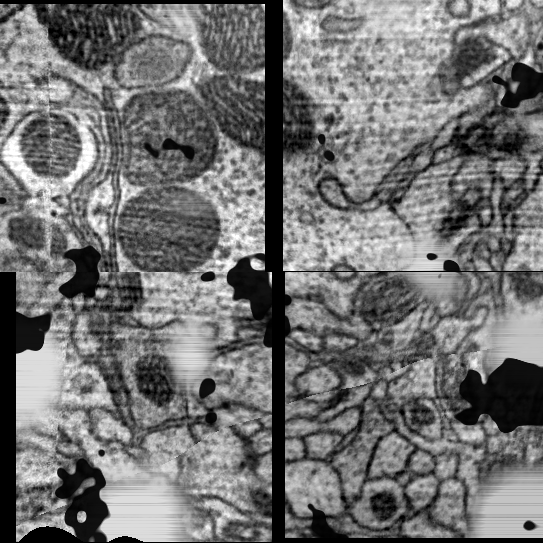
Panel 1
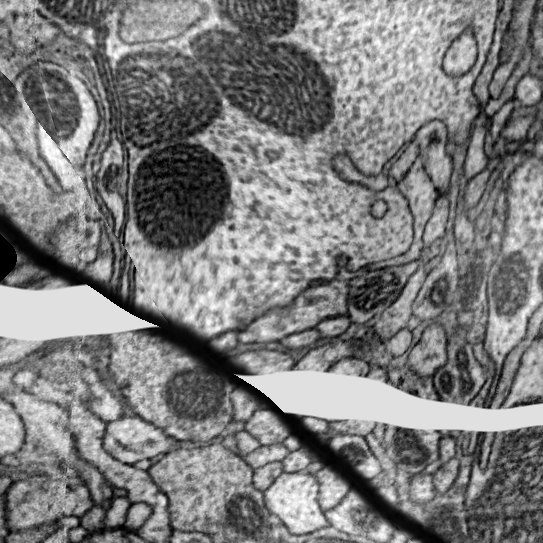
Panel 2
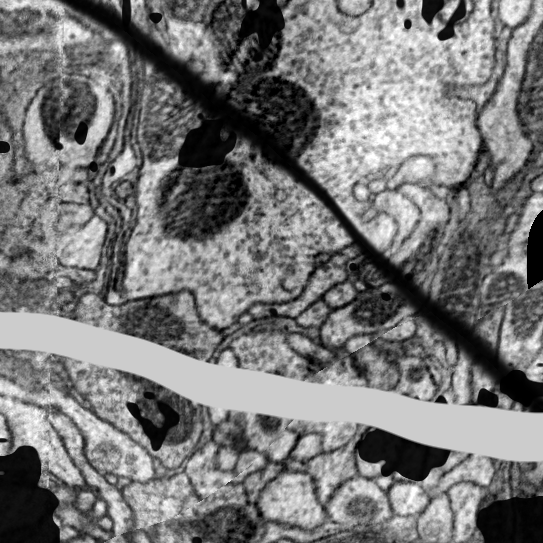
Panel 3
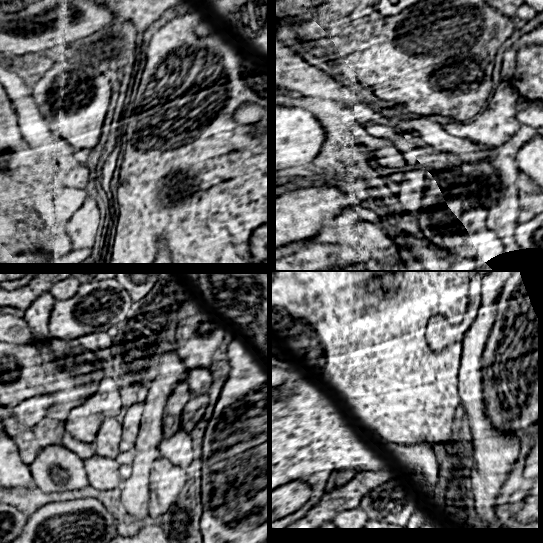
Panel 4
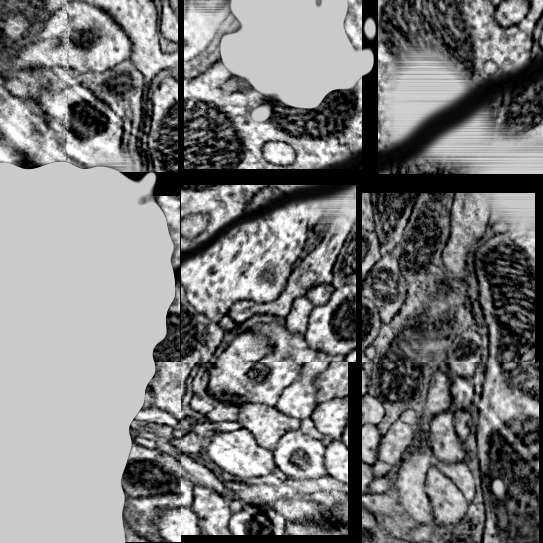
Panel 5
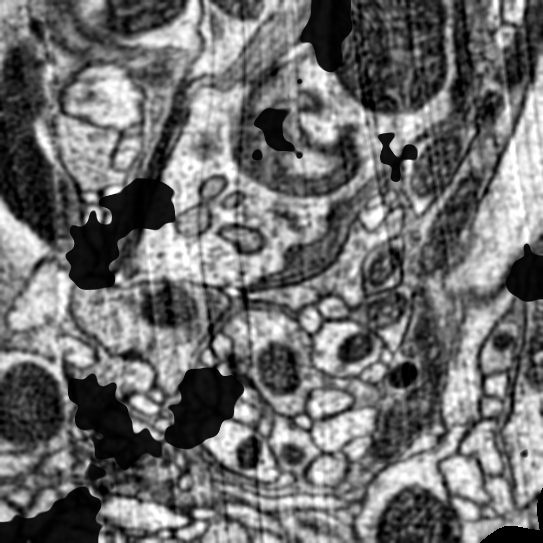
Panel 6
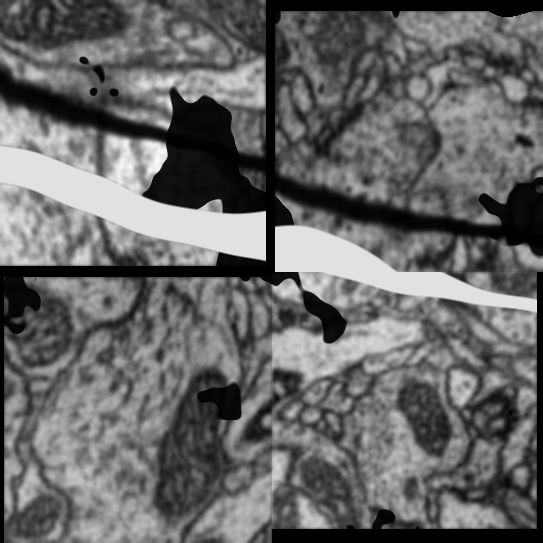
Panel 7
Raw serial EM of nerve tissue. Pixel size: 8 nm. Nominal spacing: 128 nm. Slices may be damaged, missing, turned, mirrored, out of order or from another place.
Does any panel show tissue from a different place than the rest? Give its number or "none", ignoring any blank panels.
7

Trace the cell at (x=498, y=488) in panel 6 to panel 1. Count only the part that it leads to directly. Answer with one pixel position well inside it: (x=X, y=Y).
(x=469, y=433)

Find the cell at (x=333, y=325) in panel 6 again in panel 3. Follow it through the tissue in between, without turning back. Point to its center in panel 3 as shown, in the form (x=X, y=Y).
(x=379, y=310)

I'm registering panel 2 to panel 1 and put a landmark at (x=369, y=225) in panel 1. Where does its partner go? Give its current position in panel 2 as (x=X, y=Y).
(x=375, y=209)

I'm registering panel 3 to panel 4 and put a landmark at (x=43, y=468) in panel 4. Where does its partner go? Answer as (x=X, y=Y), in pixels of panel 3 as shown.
(x=330, y=493)

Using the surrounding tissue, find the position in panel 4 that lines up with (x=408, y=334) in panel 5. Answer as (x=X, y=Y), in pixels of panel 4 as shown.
(x=151, y=313)

